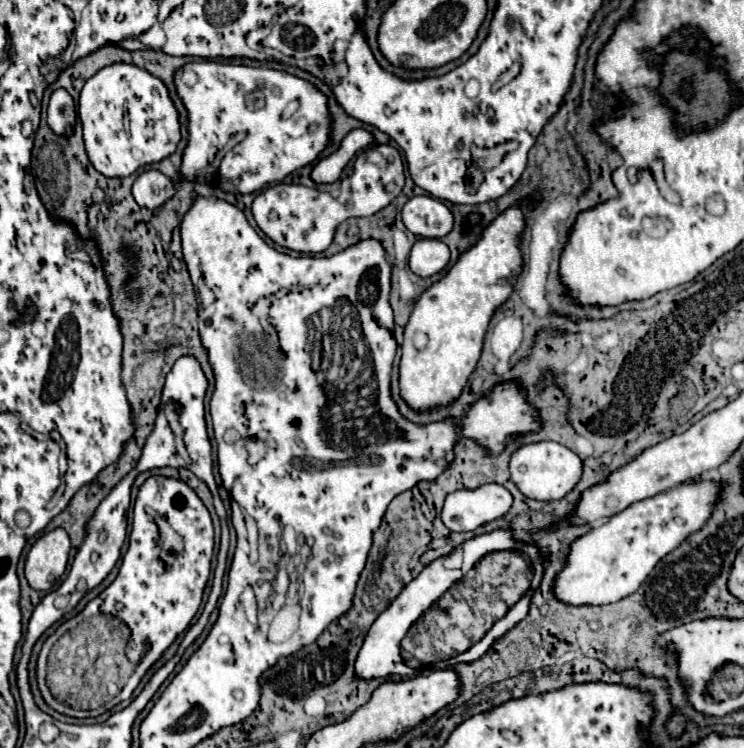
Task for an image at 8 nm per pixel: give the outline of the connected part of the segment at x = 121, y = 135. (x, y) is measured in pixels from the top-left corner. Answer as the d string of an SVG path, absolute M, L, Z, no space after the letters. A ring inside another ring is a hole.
M108 65L92 79L88 79L80 91L78 117L82 121L85 149L91 164L98 172L110 178L127 177L140 165L162 161L176 151L180 141L178 111L170 101L168 89L162 81L156 81L156 77L152 77L146 69L136 65ZM124 107L128 111L128 133L125 133L123 126Z

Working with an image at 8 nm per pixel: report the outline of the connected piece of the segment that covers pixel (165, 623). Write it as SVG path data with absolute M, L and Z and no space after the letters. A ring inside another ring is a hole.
M164 475L148 477L142 483L142 487L138 489L138 497L134 503L134 521L132 521L132 531L130 531L130 547L122 559L122 567L120 567L116 579L98 597L88 601L88 605L76 617L64 621L42 645L42 651L40 651L38 663L36 663L36 679L38 679L38 687L40 687L44 703L48 707L52 707L54 711L64 713L68 717L84 719L84 717L98 717L98 715L110 711L112 707L116 707L120 701L128 699L132 695L132 691L138 687L138 683L142 681L144 673L150 669L150 665L156 659L160 659L162 653L166 651L166 647L176 639L176 619L178 619L180 633L182 633L184 629L188 629L190 621L198 613L198 607L202 603L204 585L211 573L212 551L214 551L212 518L206 505L202 503L202 499L182 479L164 477ZM148 507L158 511L158 515L164 517L172 525L172 529L184 539L184 551L176 557L176 563L170 567L170 571L166 571L166 565L158 559L158 525L146 513ZM92 613L112 613L112 615L120 617L132 629L132 633L136 633L136 641L140 641L140 645L144 645L146 649L140 655L140 661L136 661L136 669L132 669L130 677L124 681L124 685L120 685L120 689L116 689L116 693L112 693L112 697L108 697L108 691L104 691L104 697L100 697L100 699L92 697L92 705L88 709L72 709L64 703L58 703L50 695L46 681L44 681L46 657L56 639L59 639L68 629L76 627L84 617L92 617Z

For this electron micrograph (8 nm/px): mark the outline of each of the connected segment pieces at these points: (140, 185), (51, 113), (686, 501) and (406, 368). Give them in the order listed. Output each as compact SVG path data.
M144 171L142 175L138 175L138 179L134 181L132 193L136 197L136 203L140 207L148 209L156 209L164 205L168 199L174 197L176 193L176 185L170 177L166 177L162 171Z
M56 89L48 103L48 125L58 135L68 135L72 133L74 123L76 123L76 111L72 97L68 95L66 89Z
M718 481L682 483L666 493L632 503L624 511L612 515L598 527L580 535L570 543L566 565L554 577L552 595L566 605L608 605L632 595L654 569L684 537L694 533L712 515L712 505L718 501Z
M506 209L484 229L480 241L460 255L446 277L426 289L416 301L404 331L400 359L400 395L414 411L452 405L466 387L480 359L488 321L496 307L506 303L522 271L522 229L524 209Z

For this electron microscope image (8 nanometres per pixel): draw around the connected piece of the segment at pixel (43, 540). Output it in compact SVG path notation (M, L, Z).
M64 529L44 533L26 555L26 581L36 591L50 591L64 575L68 565L70 539Z

